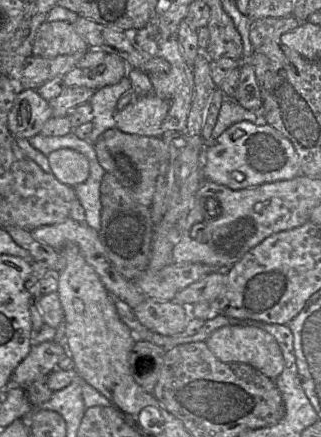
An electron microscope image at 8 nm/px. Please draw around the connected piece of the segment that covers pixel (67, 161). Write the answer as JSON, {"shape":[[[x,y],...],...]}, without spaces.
{"shape":[[[62,147],[47,156],[52,174],[62,183],[74,187],[86,180],[89,162],[86,155],[70,147]]]}

